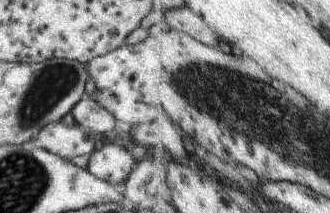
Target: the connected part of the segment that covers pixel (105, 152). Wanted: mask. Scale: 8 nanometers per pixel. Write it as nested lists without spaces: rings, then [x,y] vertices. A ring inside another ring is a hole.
[[[109,142],[89,154],[88,170],[95,177],[122,188],[136,160],[123,145]]]

